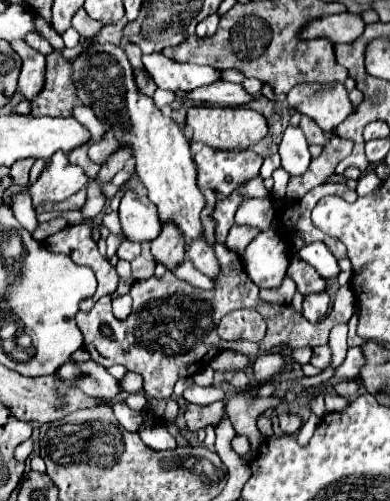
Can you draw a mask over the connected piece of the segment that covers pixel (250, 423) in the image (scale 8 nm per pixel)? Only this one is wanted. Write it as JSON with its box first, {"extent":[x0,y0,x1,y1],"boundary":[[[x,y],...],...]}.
{"extent":[226,393,282,453],"boundary":[[[238,393],[226,401],[226,413],[228,413],[236,433],[246,435],[250,439],[252,451],[256,451],[256,453],[266,451],[264,437],[260,435],[260,431],[256,427],[256,417],[266,410],[276,408],[282,400],[277,397],[264,399],[264,397],[256,397],[250,393]]]}

